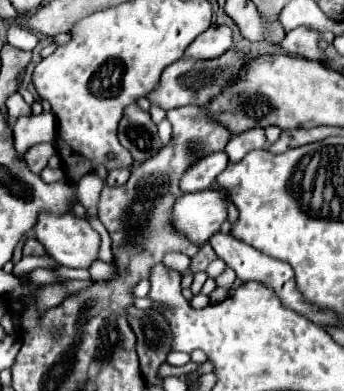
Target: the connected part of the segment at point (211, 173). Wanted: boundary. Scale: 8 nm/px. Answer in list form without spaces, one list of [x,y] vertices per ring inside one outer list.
[[[213,152],[205,158],[199,158],[195,164],[191,164],[179,182],[179,190],[181,192],[197,192],[197,190],[205,190],[211,184],[215,184],[215,178],[219,172],[225,170],[227,166],[227,156],[225,152]]]

